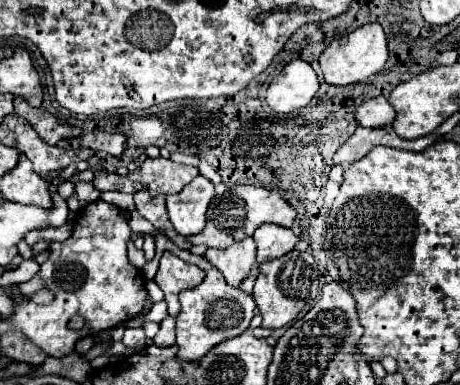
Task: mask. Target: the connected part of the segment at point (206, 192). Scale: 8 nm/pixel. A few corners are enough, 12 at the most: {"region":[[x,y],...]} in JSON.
{"region":[[197,175],[167,195],[167,211],[183,237],[201,233],[213,183]]}

